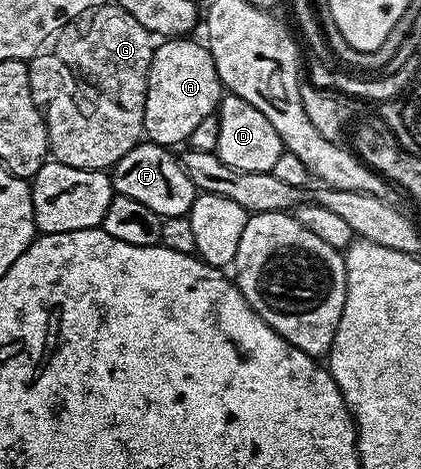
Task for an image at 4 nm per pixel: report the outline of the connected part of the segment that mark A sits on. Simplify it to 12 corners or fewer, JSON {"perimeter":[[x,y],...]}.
{"perimeter":[[191,37],[151,52],[143,133],[186,144],[225,88]]}

